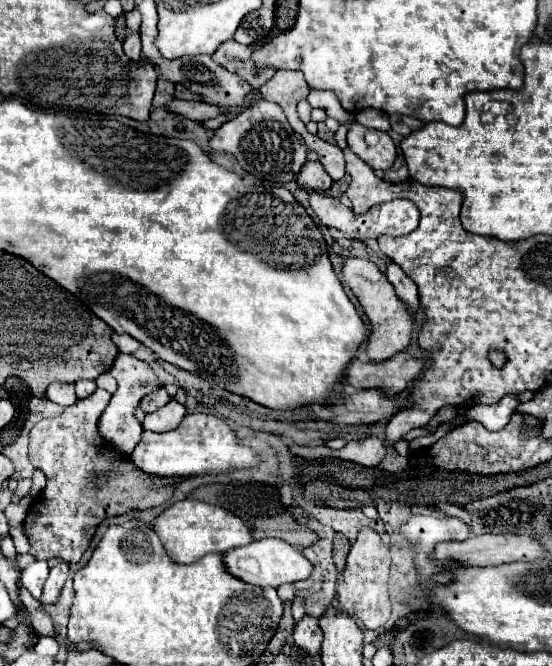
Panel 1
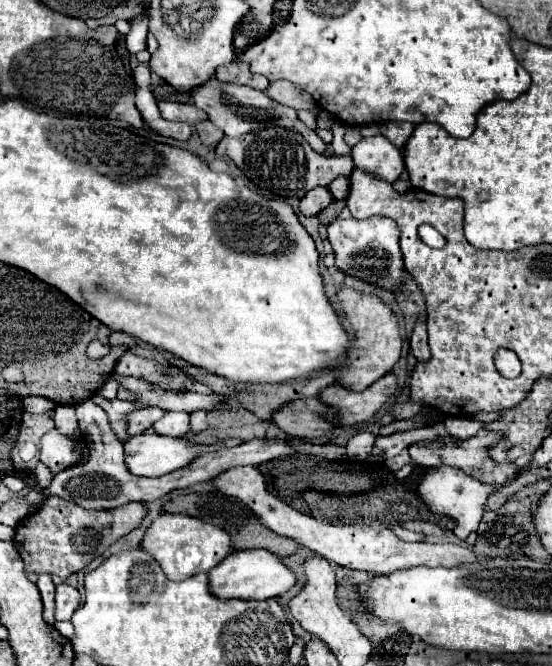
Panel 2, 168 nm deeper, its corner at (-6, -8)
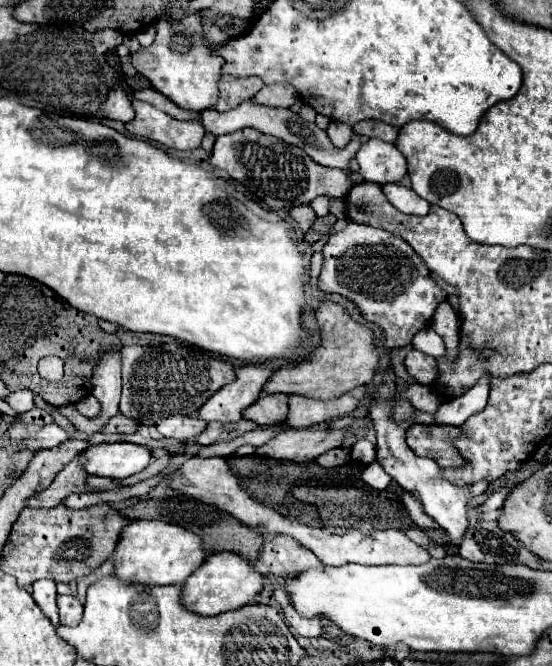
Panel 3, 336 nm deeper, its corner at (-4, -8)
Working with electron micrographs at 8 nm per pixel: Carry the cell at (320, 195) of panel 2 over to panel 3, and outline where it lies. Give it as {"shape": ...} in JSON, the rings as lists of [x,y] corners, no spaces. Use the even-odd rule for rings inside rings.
{"shape":[[[297,205],[297,207],[293,207],[293,209],[291,209],[291,213],[289,213],[289,215],[299,223],[301,231],[307,231],[307,229],[313,225],[315,217],[317,217],[311,205]]]}

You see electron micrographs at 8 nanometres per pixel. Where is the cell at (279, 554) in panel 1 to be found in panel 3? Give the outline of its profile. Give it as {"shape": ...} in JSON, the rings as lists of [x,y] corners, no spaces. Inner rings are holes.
{"shape":[[[233,551],[213,553],[205,559],[205,563],[185,581],[183,587],[183,603],[199,613],[199,615],[219,615],[231,609],[239,609],[251,601],[265,589],[265,575],[255,571],[249,559],[241,559],[241,555],[233,555]]]}

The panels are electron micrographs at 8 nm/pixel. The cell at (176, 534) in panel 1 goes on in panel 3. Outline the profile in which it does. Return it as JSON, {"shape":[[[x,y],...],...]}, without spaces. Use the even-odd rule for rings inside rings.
{"shape":[[[131,521],[123,531],[115,549],[115,573],[127,583],[141,585],[173,585],[185,579],[207,559],[203,543],[185,527],[163,521]]]}

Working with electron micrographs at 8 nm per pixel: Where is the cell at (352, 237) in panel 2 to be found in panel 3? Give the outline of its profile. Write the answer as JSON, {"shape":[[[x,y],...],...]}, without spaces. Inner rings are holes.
{"shape":[[[349,223],[329,237],[323,255],[325,263],[319,275],[319,287],[327,293],[349,297],[365,319],[383,329],[385,345],[391,351],[411,343],[413,335],[429,325],[437,305],[445,301],[443,291],[433,283],[425,263],[409,243],[385,229]]]}

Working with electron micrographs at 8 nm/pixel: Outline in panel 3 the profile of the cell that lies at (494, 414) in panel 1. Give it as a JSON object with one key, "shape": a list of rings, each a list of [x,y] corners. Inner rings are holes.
{"shape":[[[359,439],[359,441],[353,445],[351,455],[353,455],[353,459],[369,465],[369,463],[373,463],[373,461],[377,459],[377,447],[375,447],[371,441],[367,441],[367,439]]]}

